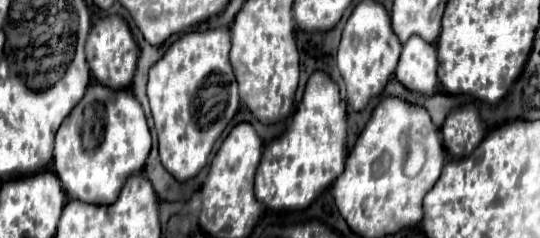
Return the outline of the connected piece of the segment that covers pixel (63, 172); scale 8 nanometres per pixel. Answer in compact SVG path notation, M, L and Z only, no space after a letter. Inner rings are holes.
M94 83L88 87L82 101L72 109L72 113L58 129L54 147L54 173L60 177L60 183L70 199L78 199L92 205L112 205L112 201L116 201L116 197L120 195L124 181L132 173L140 173L144 169L150 149L152 149L150 129L142 105L136 101L136 97L132 97L128 89L112 91L100 83Z

